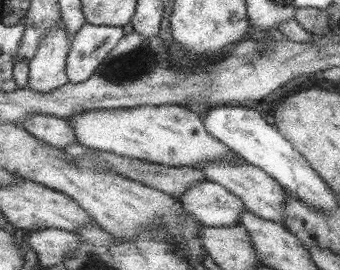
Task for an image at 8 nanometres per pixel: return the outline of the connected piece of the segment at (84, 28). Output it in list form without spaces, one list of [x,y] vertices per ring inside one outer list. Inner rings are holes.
[[[85,22],[70,39],[65,59],[65,76],[69,83],[85,82],[97,65],[122,38],[122,27],[91,25]]]

